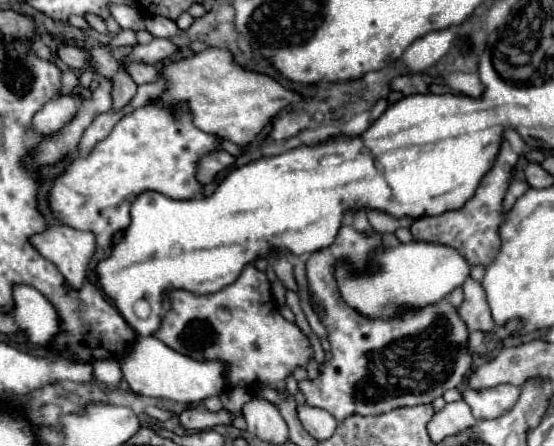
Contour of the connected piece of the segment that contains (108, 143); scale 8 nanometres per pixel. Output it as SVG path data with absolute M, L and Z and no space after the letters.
M154 104L142 106L142 108L134 110L132 114L126 114L112 128L112 132L92 148L92 152L88 156L78 156L64 166L64 170L56 176L56 180L48 192L50 212L58 220L68 224L70 228L92 232L96 236L98 248L110 248L112 236L118 230L126 228L130 222L128 216L130 216L130 206L132 206L134 198L138 194L142 194L144 190L152 188L168 198L176 198L176 200L188 200L201 193L202 186L194 178L194 166L196 166L198 158L202 158L202 154L208 154L210 150L218 150L216 140L218 140L216 136L198 130L190 122L190 114L186 114L186 108L178 110L176 114L170 114L168 110L154 106Z

